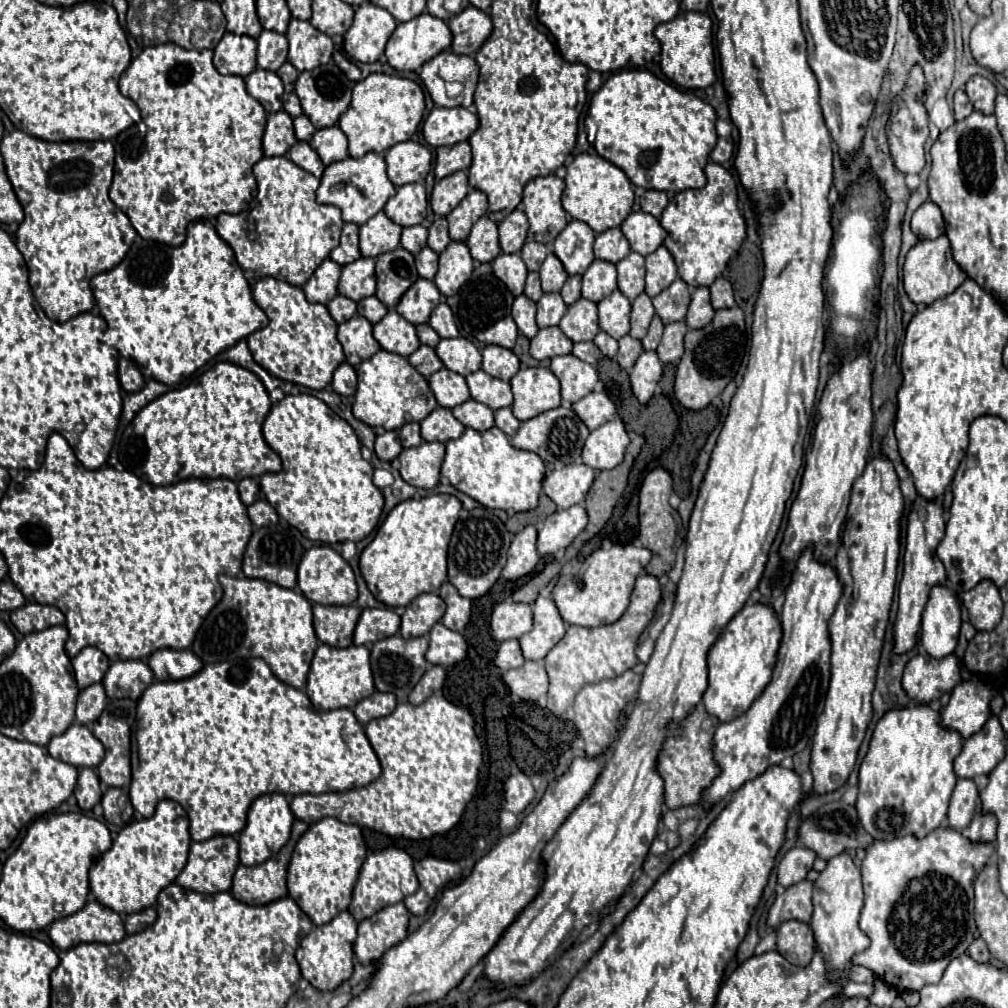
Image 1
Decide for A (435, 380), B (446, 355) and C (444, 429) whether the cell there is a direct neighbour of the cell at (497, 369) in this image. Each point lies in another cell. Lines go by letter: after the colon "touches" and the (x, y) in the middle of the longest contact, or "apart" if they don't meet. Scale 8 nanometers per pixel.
A: apart
B: touches (481, 357)
C: apart

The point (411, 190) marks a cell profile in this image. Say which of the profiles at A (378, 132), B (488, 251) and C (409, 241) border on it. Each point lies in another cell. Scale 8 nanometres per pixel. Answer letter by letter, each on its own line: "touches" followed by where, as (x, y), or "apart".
A: apart
B: apart
C: touches (413, 224)

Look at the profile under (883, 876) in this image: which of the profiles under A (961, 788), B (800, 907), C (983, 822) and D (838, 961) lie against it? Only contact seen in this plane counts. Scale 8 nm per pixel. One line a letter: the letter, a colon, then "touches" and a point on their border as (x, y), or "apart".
A: touches (952, 828)
B: apart
C: touches (972, 842)
D: touches (859, 918)

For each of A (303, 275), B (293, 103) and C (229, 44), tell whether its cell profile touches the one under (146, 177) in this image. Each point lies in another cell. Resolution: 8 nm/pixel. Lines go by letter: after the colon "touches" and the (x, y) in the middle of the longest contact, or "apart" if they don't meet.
A: touches (252, 200)
B: apart
C: touches (220, 72)

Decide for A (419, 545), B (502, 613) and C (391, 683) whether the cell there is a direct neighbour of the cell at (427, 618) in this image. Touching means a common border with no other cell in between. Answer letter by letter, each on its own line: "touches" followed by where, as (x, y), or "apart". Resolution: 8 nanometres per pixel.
A: touches (420, 594)
B: apart
C: touches (411, 637)

